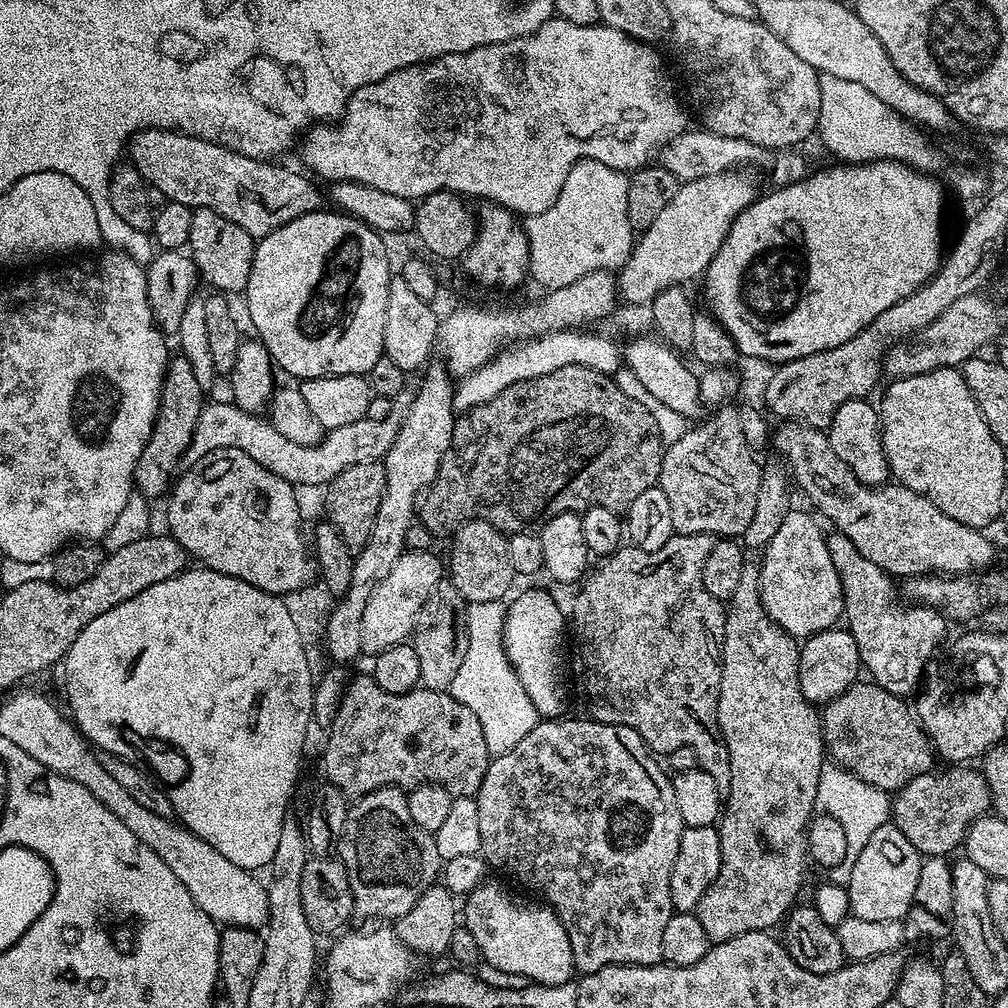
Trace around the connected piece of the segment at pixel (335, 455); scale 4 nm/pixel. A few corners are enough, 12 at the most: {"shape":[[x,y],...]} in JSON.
{"shape":[[234,402],[205,403],[181,469],[250,454],[288,484],[327,486],[383,461],[401,417],[329,428],[300,446]]}

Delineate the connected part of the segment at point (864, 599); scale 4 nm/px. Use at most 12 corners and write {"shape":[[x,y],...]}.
{"shape":[[827,537],[863,671],[911,697],[950,628],[893,577]]}

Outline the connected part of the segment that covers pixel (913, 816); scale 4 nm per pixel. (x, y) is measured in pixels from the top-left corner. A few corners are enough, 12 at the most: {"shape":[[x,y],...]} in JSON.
{"shape":[[983,771],[906,782],[891,823],[921,857],[963,845],[992,808]]}

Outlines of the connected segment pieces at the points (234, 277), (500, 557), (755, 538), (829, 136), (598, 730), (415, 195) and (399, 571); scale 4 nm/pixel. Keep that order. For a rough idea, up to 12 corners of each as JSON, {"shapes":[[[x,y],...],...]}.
{"shapes":[[[209,208],[186,245],[201,281],[243,293],[256,240]],[[485,520],[456,529],[446,568],[461,601],[513,591],[508,536]],[[760,470],[726,604],[730,786],[709,941],[779,925],[810,868],[826,767],[800,648],[760,601],[792,496]],[[824,100],[817,135],[841,163],[896,160],[901,114]],[[544,718],[474,797],[575,971],[659,964],[685,830],[630,726]],[[553,18],[363,84],[321,181],[520,218],[689,127],[652,48]],[[405,550],[362,614],[361,653],[411,637],[445,565]]]}

